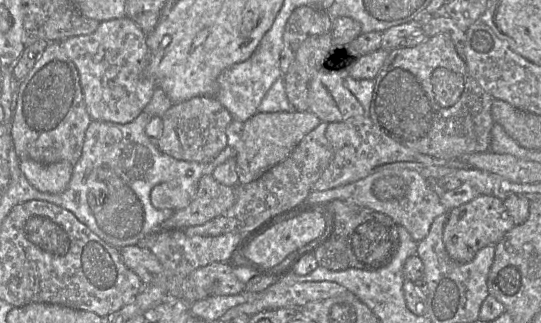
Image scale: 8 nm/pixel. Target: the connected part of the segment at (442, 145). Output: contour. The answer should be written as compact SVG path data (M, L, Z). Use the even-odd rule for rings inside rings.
M437 34L416 46L392 50L373 81L368 116L383 133L399 144L439 161L489 151L494 124L491 114L494 98L469 75L449 35ZM436 68L458 73L464 79L460 98L448 108L440 107L434 97L432 73Z

